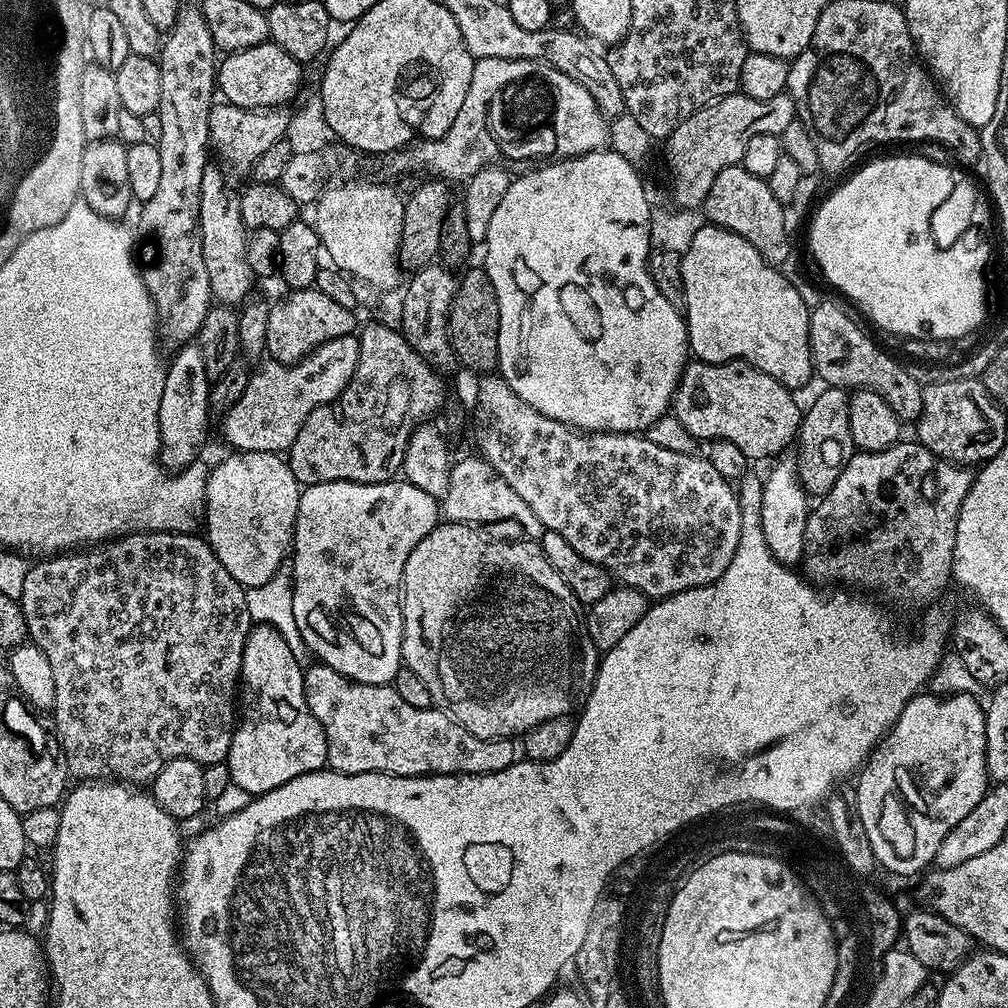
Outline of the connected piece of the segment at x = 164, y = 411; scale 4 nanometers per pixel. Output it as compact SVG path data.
M189 342L177 352L180 353L170 360L164 374L159 410L160 463L172 474L197 463L196 455L208 440L208 404L210 408L210 381L199 343Z

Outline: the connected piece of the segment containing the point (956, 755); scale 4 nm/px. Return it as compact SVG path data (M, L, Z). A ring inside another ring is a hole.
M935 694L915 696L913 700L908 701L908 704L902 710L902 714L896 720L896 725L890 729L888 735L884 737L882 743L872 753L870 763L859 773L858 779L860 781L854 785L858 814L862 818L862 826L866 826L866 838L870 838L870 846L874 846L876 862L881 869L888 868L889 873L896 873L907 878L912 878L915 872L921 871L920 873L923 873L929 867L927 864L931 865L935 861L946 834L950 834L950 830L954 830L954 826L958 826L958 822L962 822L962 818L966 818L966 814L970 814L970 810L974 810L974 806L978 806L978 802L984 797L984 793L989 791L990 777L986 766L988 738L984 716L986 708L983 703L980 705L978 701L979 699L976 696L938 696Z

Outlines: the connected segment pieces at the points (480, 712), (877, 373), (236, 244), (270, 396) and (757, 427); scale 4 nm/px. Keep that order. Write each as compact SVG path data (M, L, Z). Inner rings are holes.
M440 522L410 550L402 585L402 664L426 682L433 701L444 700L443 707L452 719L478 738L516 738L541 720L552 719L554 709L540 700L543 696L572 700L576 688L590 690L594 686L598 651L587 632L580 600L574 598L558 570L550 566L535 539L495 544L476 532L467 524Z
M821 299L816 308L810 312L810 350L812 351L812 366L817 377L821 376L828 386L835 386L845 390L859 390L869 388L878 394L894 410L894 414L901 422L915 422L922 414L922 385L910 378L903 363L899 364L892 356L887 356L838 305L832 300Z
M209 166L202 174L202 194L200 195L202 258L210 274L213 297L229 306L240 306L253 295L254 277L248 261L250 229L242 222L240 192L228 185L228 180L224 177L225 169L220 168Z
M355 335L343 336L323 344L309 356L291 366L275 362L261 363L260 370L253 371L249 375L248 385L242 398L238 398L232 407L223 413L224 436L233 444L231 447L238 452L287 453L288 449L292 447L294 438L298 438L298 430L302 426L302 422L306 422L309 414L318 406L337 400L344 393L345 386L354 378L354 370L358 366L359 349L360 341Z
M696 360L689 363L680 376L671 411L697 441L729 440L742 450L749 462L756 462L767 456L779 457L783 453L780 451L797 439L802 408L792 396L795 395L782 382L759 372L744 360L728 360L724 364Z

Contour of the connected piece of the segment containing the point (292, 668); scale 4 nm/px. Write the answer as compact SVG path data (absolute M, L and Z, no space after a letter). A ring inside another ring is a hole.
M257 623L244 644L240 684L242 707L226 761L233 785L255 798L301 774L321 771L328 763L326 734L308 705L304 668L286 646L286 638L269 624Z

